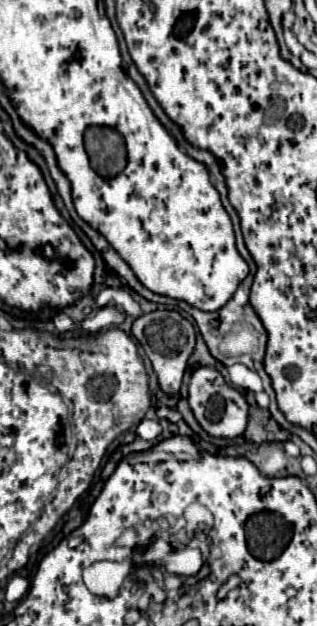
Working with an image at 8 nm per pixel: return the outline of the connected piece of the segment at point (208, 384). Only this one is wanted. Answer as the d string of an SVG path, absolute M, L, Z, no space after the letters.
M201 366L193 372L191 382L189 382L189 406L191 406L193 416L199 422L199 426L215 438L237 438L245 432L247 414L249 414L247 400L243 398L243 394L239 394L235 388L231 388L225 382L225 378L213 368Z

